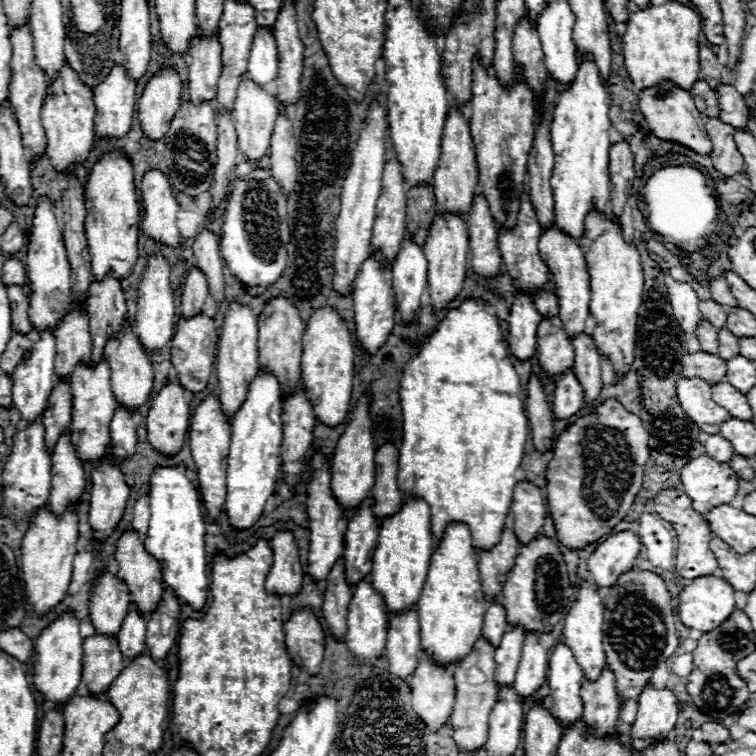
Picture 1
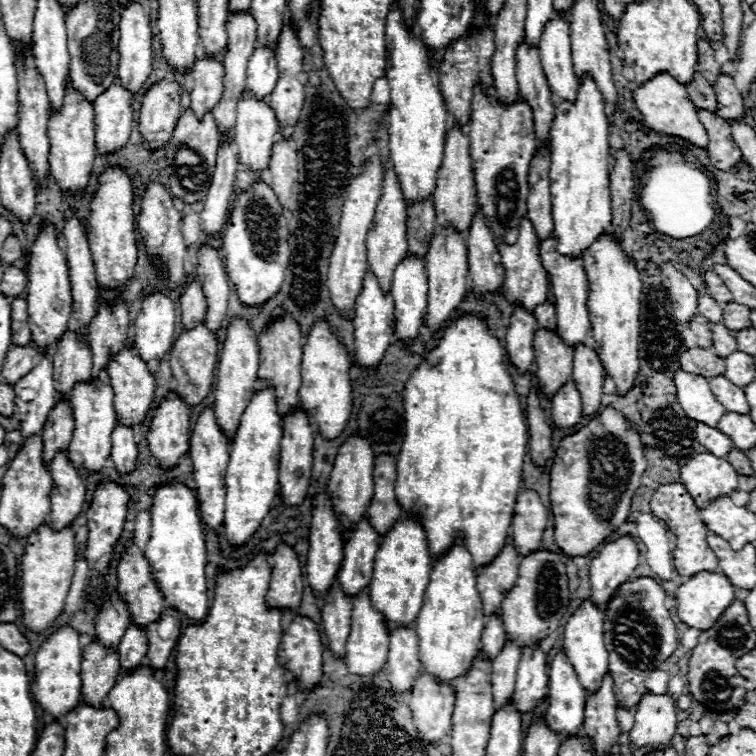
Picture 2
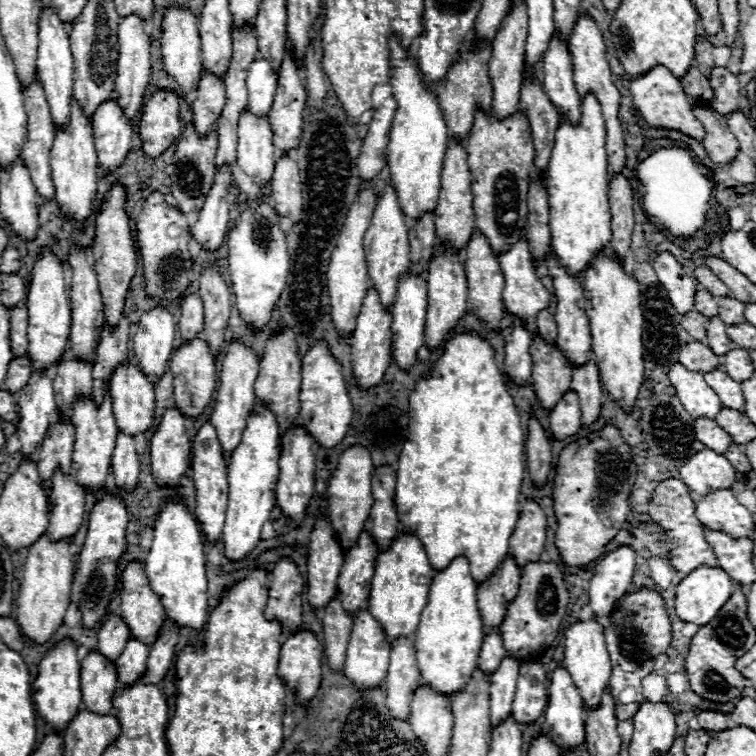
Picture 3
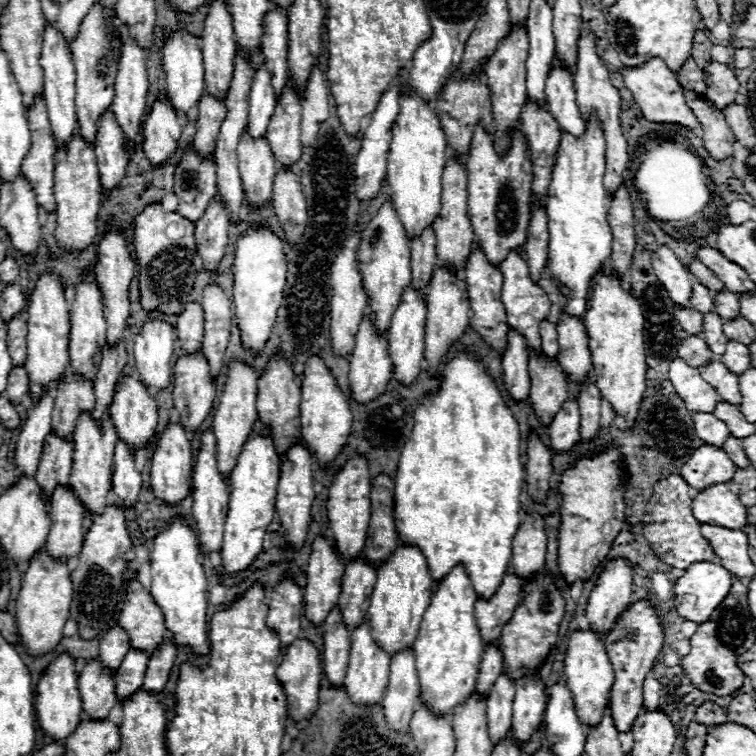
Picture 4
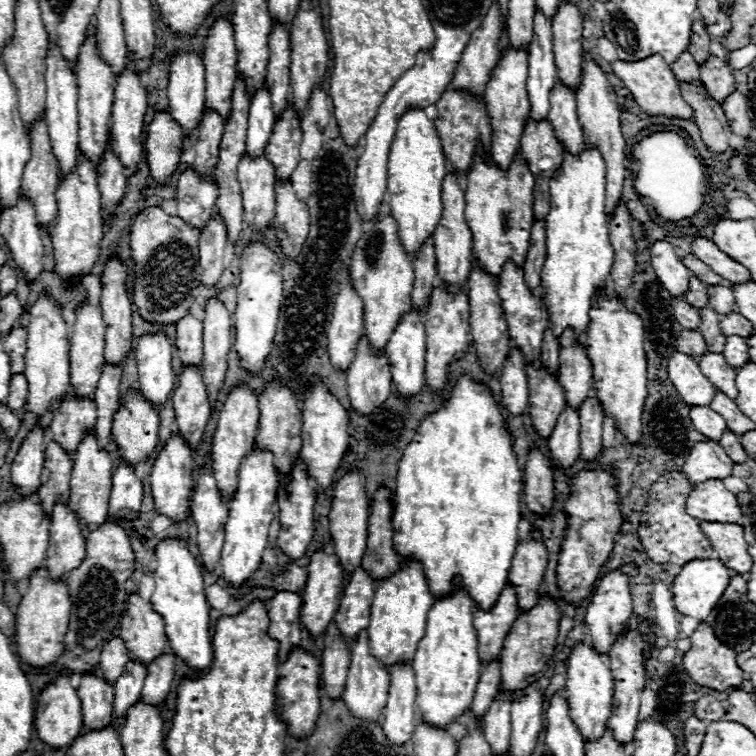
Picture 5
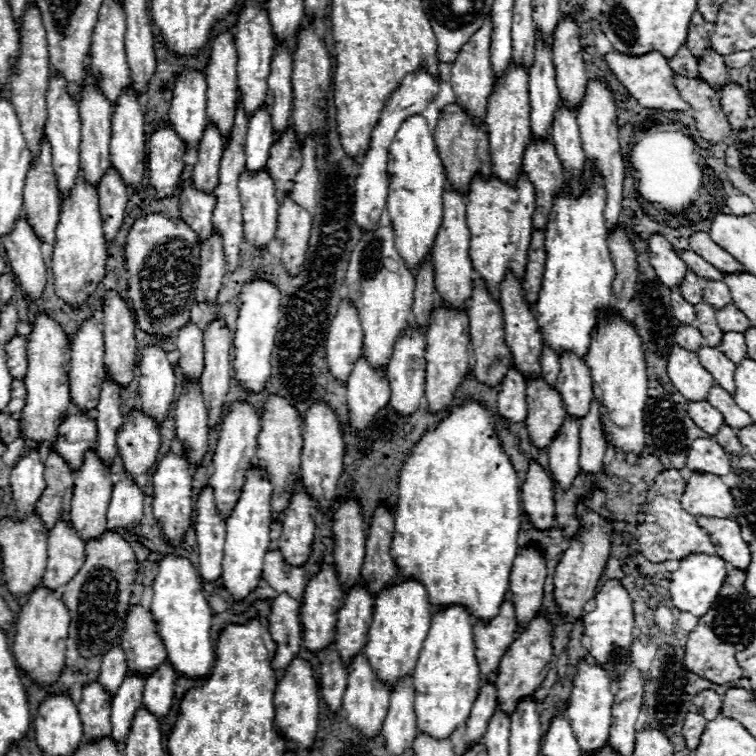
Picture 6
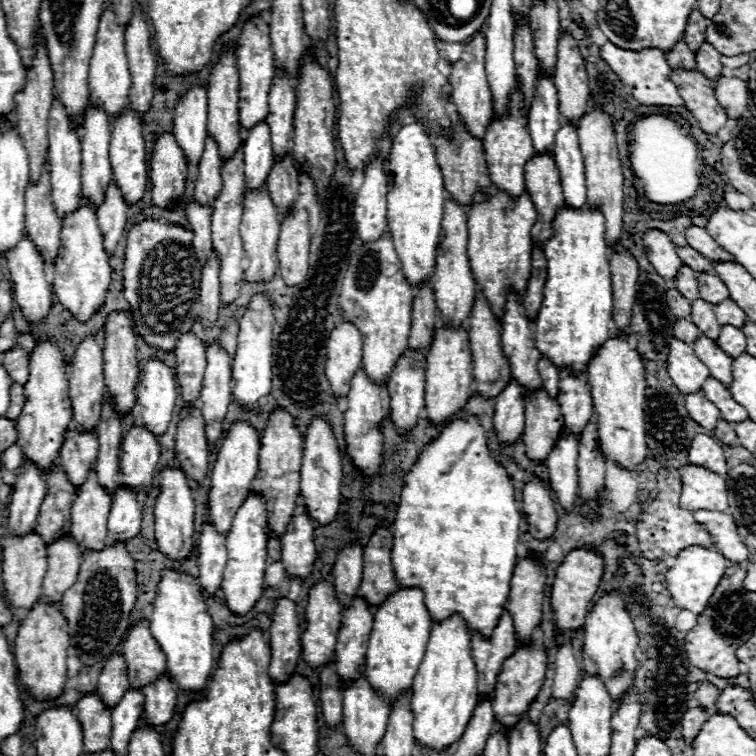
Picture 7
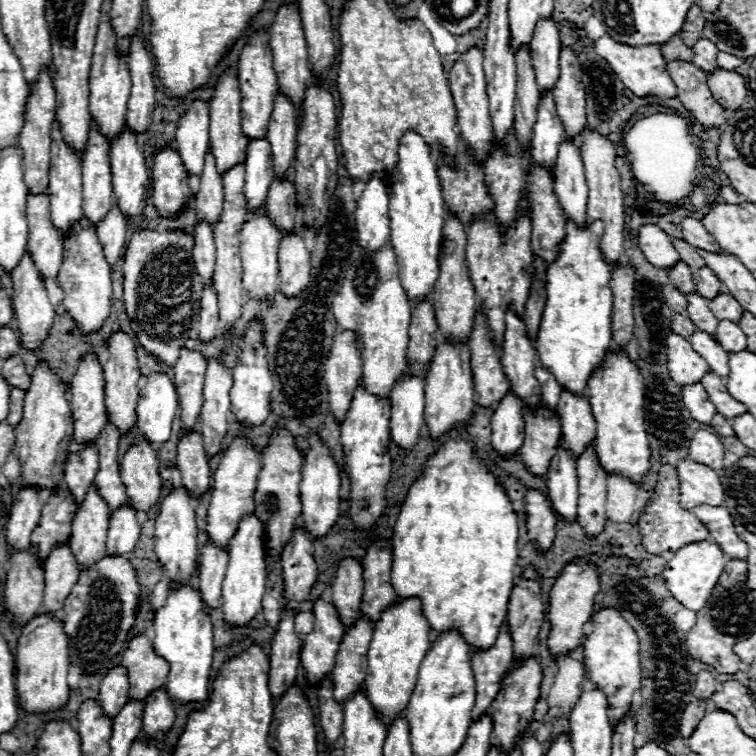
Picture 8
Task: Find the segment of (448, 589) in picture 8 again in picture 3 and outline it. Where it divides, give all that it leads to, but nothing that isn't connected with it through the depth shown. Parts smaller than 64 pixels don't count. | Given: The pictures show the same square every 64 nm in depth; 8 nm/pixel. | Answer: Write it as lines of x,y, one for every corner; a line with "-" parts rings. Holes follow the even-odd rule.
460,334
446,342
444,354
426,378
420,378
410,396
410,438
396,464
396,512
404,532
414,532
426,546
436,572
444,570
456,556
466,556
476,584
488,582
510,552
510,536
520,508
520,486
524,480
526,434
518,410
508,394
504,376
494,364
494,350
480,336

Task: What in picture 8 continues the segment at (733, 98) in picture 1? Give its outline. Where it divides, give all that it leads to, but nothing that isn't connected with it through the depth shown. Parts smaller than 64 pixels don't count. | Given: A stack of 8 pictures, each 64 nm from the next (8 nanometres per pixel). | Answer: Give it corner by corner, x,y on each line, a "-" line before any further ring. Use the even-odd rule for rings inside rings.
700,38
700,40
692,46
692,52
694,52
692,62
694,62
698,68
704,68
704,72
712,72
714,68
718,68
718,64
716,64
718,48
716,48
716,44
712,44
712,40

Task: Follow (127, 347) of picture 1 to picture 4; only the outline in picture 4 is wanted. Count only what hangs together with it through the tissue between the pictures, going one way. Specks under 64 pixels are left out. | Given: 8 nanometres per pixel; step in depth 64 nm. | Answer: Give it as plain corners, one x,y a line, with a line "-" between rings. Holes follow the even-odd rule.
122,378
118,382
110,418
114,422
118,440
124,440
132,452
136,452
140,446
148,446
154,440
158,424
156,402
136,378

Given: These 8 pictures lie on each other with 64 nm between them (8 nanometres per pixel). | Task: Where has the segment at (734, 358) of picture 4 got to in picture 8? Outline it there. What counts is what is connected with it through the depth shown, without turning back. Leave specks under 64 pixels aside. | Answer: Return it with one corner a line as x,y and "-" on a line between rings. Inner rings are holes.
720,320
716,328
716,338
720,340
726,352
740,352
740,348
746,348
746,334
738,326
738,322

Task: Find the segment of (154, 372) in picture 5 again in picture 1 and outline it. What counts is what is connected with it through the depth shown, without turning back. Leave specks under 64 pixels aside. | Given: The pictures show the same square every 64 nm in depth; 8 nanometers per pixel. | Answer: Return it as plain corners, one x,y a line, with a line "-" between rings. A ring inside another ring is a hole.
154,254
148,260
148,268
144,270
144,278
138,284
138,314
136,314
136,332
144,350
150,354
154,350
162,350
174,336
174,294
170,288
170,264
162,254

